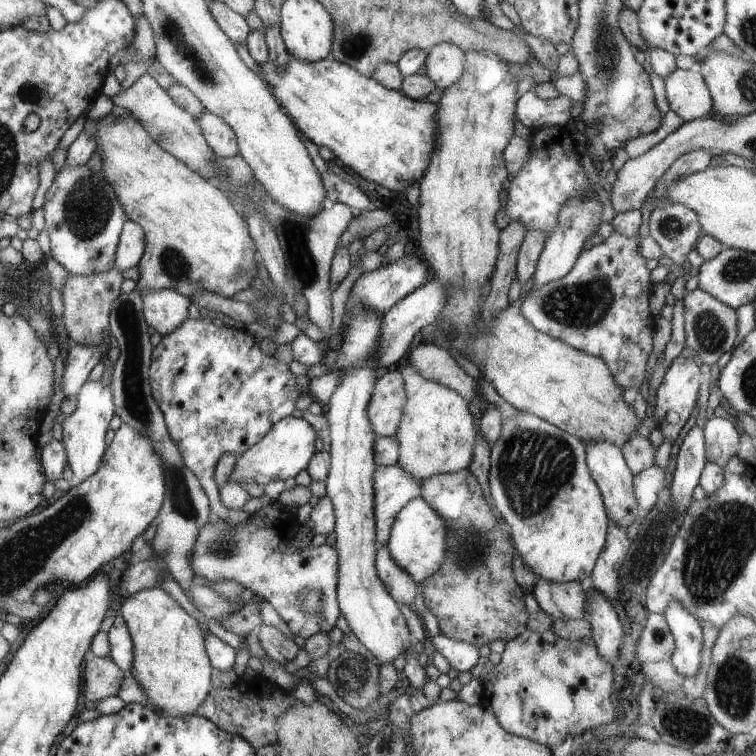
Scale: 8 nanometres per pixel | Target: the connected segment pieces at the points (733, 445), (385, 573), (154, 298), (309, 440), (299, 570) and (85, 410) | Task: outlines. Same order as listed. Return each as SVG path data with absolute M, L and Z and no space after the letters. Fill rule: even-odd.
M715 416L708 419L703 428L707 462L715 462L724 468L728 460L737 454L740 432L730 420Z
M387 544L380 546L378 549L375 568L378 570L378 575L382 578L391 596L400 601L400 604L413 606L418 592L418 583L412 580L412 577L408 576L408 573L399 567L399 564L396 564Z
M141 290L144 320L162 337L174 332L188 318L191 300L174 290Z
M291 415L283 418L268 431L268 434L259 443L248 448L244 454L237 456L228 482L240 482L245 487L252 482L266 486L274 480L285 481L295 478L299 472L306 470L312 456L315 456L314 442L316 442L316 432L305 419L294 418Z
M274 503L262 506L260 510L250 515L244 524L230 524L226 520L211 517L209 523L200 528L200 534L194 542L194 552L190 558L192 570L210 582L236 580L238 584L244 586L244 589L251 590L255 596L260 596L262 600L268 602L278 612L278 616L289 624L290 632L294 637L302 636L307 639L315 634L330 632L341 614L338 601L339 552L326 543L321 546L313 546L310 543L300 550L292 544L300 526L297 516L288 512L287 508L280 510ZM302 590L322 592L327 598L325 615L310 616L298 608L298 594Z
M87 380L78 391L76 410L66 417L63 426L62 440L68 451L68 464L73 473L73 482L80 483L99 470L103 456L107 452L106 432L110 428L110 420L115 415L113 383L104 386L104 380Z

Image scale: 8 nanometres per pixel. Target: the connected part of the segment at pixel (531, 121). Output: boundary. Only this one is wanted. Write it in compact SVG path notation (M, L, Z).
M533 88L520 96L516 118L530 130L535 131L542 126L566 127L572 120L572 106L575 101L560 95L554 99L541 99L536 96Z

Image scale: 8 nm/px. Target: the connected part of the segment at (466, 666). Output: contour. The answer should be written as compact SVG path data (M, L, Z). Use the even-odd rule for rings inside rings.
M440 633L428 639L428 645L440 652L448 660L451 668L459 673L472 670L480 660L479 648L472 644L446 638Z

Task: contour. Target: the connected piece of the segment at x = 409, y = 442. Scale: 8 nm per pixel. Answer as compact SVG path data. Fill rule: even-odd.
M402 363L399 367L407 391L403 420L398 434L398 466L410 474L422 487L426 480L439 474L452 474L471 466L476 443L476 425L472 420L469 401L455 389L426 380L416 368Z

